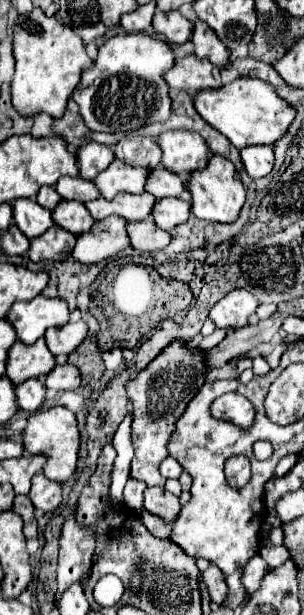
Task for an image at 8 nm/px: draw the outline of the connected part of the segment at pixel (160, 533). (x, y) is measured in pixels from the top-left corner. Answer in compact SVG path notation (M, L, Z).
M139 510L137 514L139 514L139 518L143 520L145 528L147 528L155 537L170 537L176 520L167 523L164 520L161 520L161 518L157 518L157 516L151 516L147 510Z

